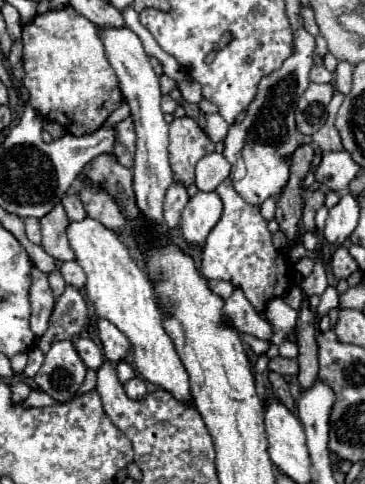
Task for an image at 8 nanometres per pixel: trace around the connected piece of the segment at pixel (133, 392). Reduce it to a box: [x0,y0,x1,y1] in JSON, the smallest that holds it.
[124,378,148,400]

